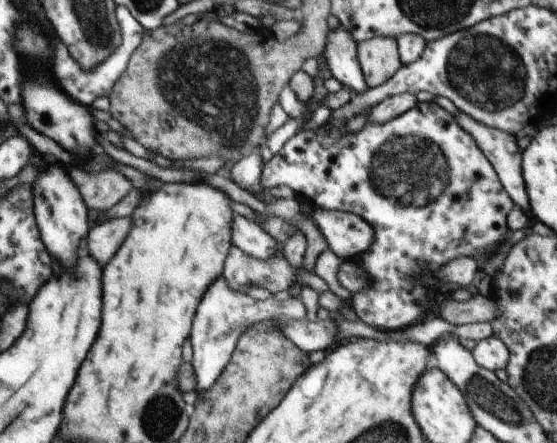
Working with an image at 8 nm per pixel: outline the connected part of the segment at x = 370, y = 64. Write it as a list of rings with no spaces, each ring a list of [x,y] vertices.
[[[375,36],[359,42],[357,53],[365,83],[370,88],[381,86],[403,66],[394,38]]]

